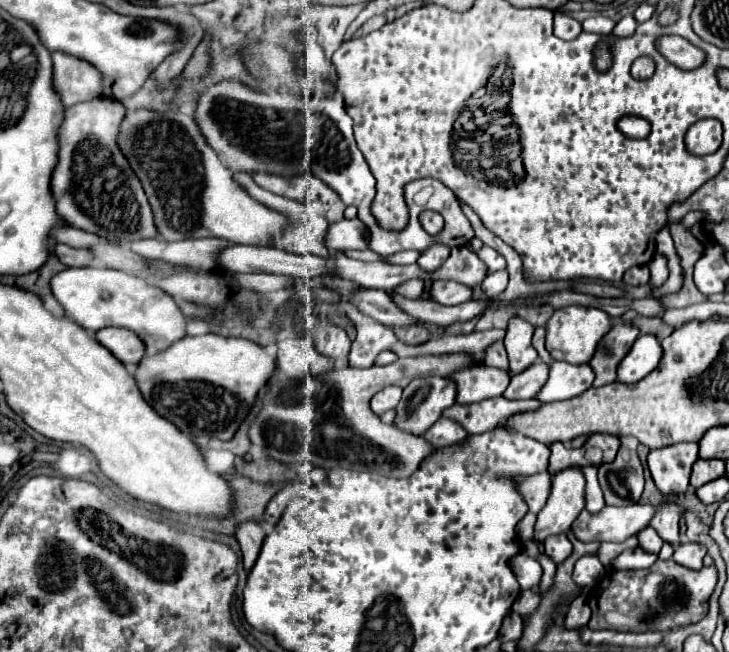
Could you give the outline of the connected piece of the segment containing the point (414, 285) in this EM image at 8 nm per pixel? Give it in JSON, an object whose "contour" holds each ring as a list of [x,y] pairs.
{"contour":[[[409,279],[409,281],[405,281],[403,285],[399,285],[395,291],[397,291],[399,295],[409,297],[409,299],[417,299],[417,297],[421,297],[423,289],[425,289],[425,283],[423,283],[421,279]]]}

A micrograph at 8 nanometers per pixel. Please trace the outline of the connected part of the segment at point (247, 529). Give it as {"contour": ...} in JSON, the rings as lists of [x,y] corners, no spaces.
{"contour":[[[243,521],[243,523],[239,523],[235,535],[237,535],[237,541],[243,551],[245,571],[251,571],[251,567],[255,565],[255,561],[259,557],[259,551],[261,551],[263,539],[265,539],[265,531],[263,531],[261,523],[257,523],[257,521]]]}

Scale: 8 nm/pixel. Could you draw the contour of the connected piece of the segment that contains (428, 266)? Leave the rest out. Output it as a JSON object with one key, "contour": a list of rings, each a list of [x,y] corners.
{"contour":[[[433,243],[429,249],[421,251],[417,263],[419,267],[423,267],[425,271],[435,271],[437,267],[443,265],[443,261],[449,257],[451,249],[447,245],[441,245],[441,243]]]}

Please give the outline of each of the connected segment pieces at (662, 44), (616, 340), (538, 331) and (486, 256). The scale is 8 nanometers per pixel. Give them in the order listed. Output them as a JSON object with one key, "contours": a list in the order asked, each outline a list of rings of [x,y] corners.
{"contours":[[[[665,35],[656,41],[658,51],[670,62],[681,69],[697,69],[705,61],[705,53],[691,45],[687,39]]],[[[617,321],[611,327],[611,331],[601,339],[597,353],[589,363],[593,367],[597,387],[609,385],[617,379],[617,365],[629,353],[637,335],[639,335],[639,329],[635,325],[625,325]]],[[[537,327],[534,331],[532,337],[532,345],[533,347],[537,347],[537,353],[539,353],[539,357],[545,361],[545,363],[553,363],[553,359],[549,357],[549,353],[547,353],[547,349],[545,349],[545,327]]],[[[481,247],[479,251],[477,251],[477,255],[479,255],[479,259],[485,263],[485,267],[487,267],[487,271],[495,271],[495,269],[505,269],[507,265],[505,265],[505,259],[495,251],[495,249],[491,249],[491,247]]]]}

